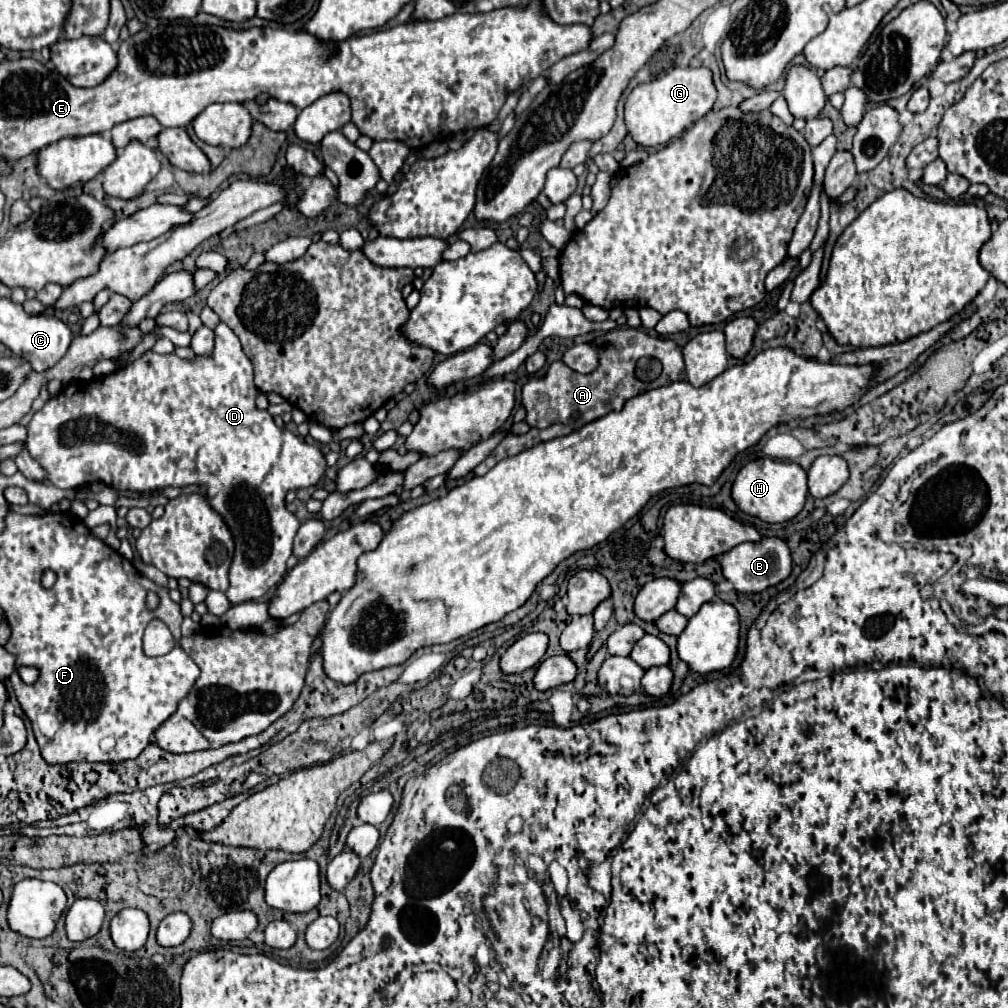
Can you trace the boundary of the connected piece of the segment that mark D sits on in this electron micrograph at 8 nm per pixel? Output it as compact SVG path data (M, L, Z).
M218 322L218 326L214 328L214 334L216 334L214 350L212 350L210 356L198 356L194 360L182 360L176 354L162 356L162 354L156 354L156 352L146 352L144 356L140 356L130 366L124 366L124 368L120 368L120 370L116 370L116 372L112 372L108 376L92 378L88 382L84 382L84 380L70 382L68 386L64 386L64 390L56 398L50 398L44 404L44 408L38 410L32 416L32 420L28 424L26 446L28 446L28 452L32 454L32 458L46 470L50 482L54 486L58 486L58 488L64 488L64 490L66 488L80 488L80 486L86 486L86 484L92 484L92 482L102 482L102 484L106 484L110 488L116 488L116 490L138 490L138 492L166 488L166 486L176 486L176 488L198 486L198 488L204 488L212 510L216 510L222 516L222 520L230 528L234 544L236 544L234 558L232 558L230 572L228 572L230 588L226 590L226 596L228 596L228 600L232 604L240 604L240 602L264 598L282 580L282 574L286 572L286 560L292 554L292 540L294 540L294 534L298 530L298 520L290 510L286 510L284 498L286 498L286 494L290 490L300 490L300 488L314 486L320 480L320 476L324 474L324 470L326 470L326 460L324 460L324 456L320 454L320 450L316 446L306 444L296 434L292 434L292 442L290 442L290 432L286 432L286 436L284 436L284 430L274 424L274 418L270 416L270 412L256 408L258 390L256 390L256 384L254 384L252 362L244 354L238 336L224 322Z

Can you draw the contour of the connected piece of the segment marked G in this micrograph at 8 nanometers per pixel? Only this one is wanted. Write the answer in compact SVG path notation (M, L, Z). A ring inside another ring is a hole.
M674 68L668 74L636 86L624 104L624 120L630 136L644 148L660 146L682 134L708 114L716 102L716 86L710 68Z

